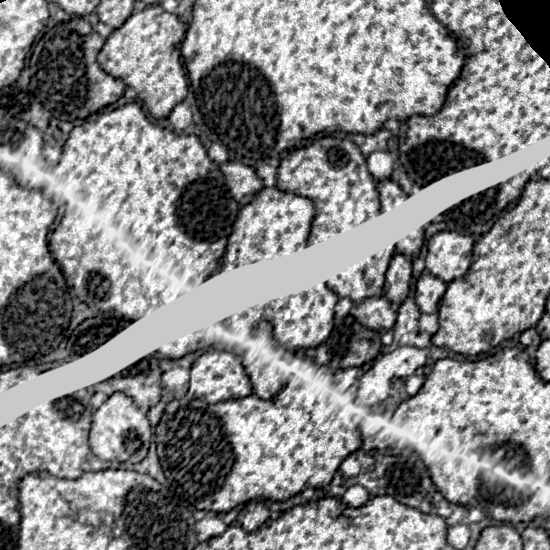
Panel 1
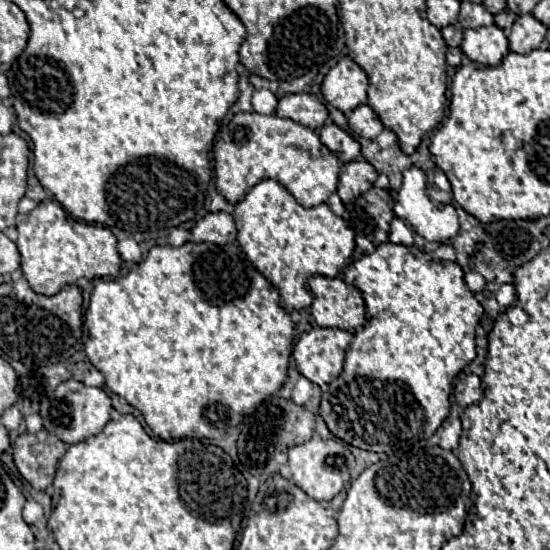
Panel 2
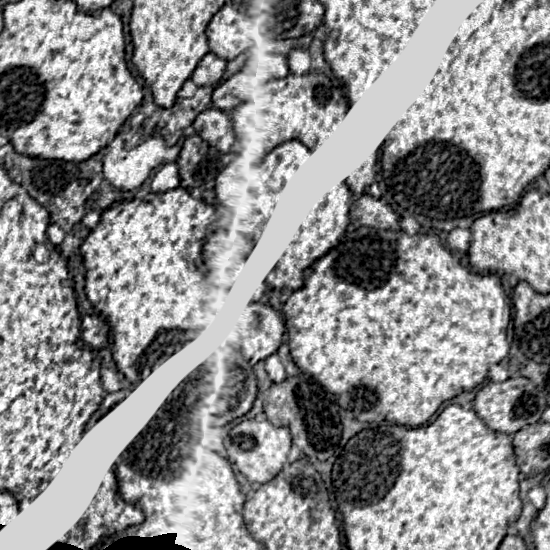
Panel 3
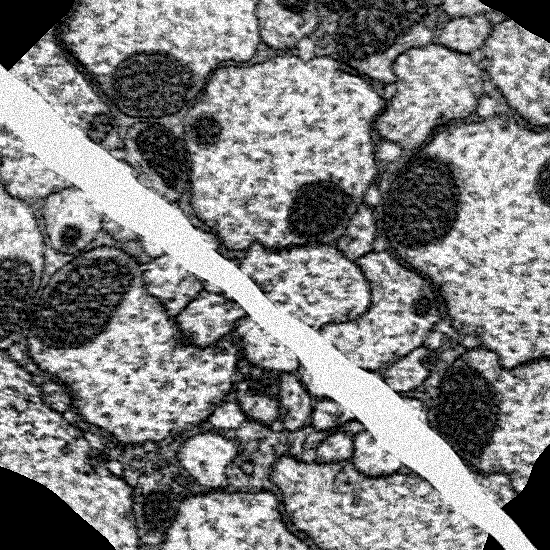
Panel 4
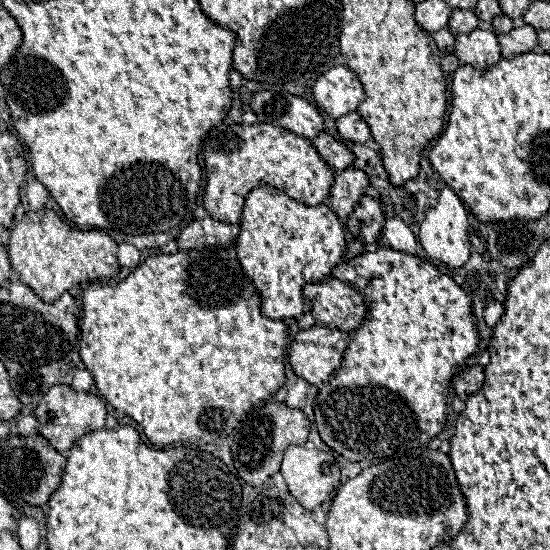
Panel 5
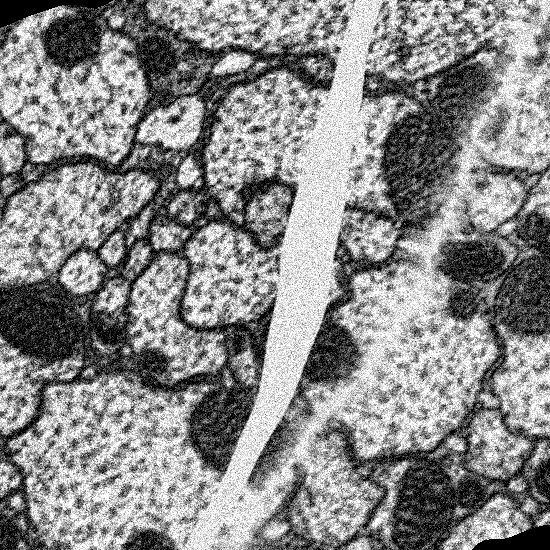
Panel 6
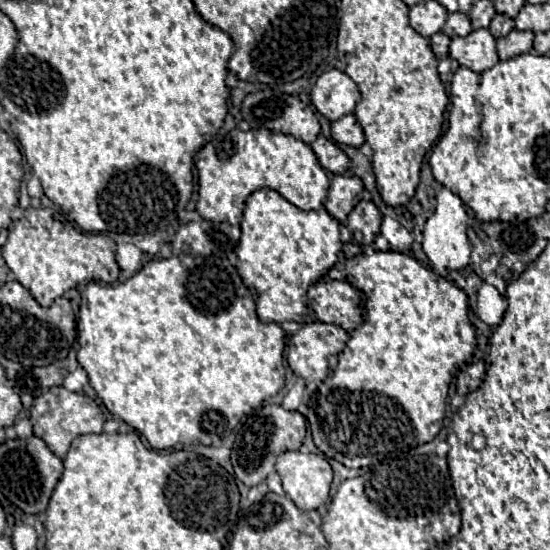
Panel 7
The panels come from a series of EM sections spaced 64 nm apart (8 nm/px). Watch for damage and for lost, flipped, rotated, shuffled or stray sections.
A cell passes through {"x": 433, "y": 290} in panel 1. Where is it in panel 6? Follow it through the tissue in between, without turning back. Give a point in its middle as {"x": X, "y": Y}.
{"x": 113, "y": 249}

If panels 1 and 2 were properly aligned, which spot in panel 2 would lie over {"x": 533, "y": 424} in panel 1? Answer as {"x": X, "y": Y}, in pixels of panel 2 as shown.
{"x": 533, "y": 94}

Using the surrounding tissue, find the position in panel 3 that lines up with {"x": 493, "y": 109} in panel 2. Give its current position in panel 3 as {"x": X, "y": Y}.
{"x": 82, "y": 54}

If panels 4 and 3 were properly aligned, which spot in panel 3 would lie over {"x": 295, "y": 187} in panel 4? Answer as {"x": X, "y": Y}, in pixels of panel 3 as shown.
{"x": 372, "y": 294}

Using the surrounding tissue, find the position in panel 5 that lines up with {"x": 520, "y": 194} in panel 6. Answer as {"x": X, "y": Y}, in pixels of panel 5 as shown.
{"x": 306, "y": 502}

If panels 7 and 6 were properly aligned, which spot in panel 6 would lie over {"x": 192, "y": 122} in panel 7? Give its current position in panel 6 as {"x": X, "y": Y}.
{"x": 140, "y": 402}

